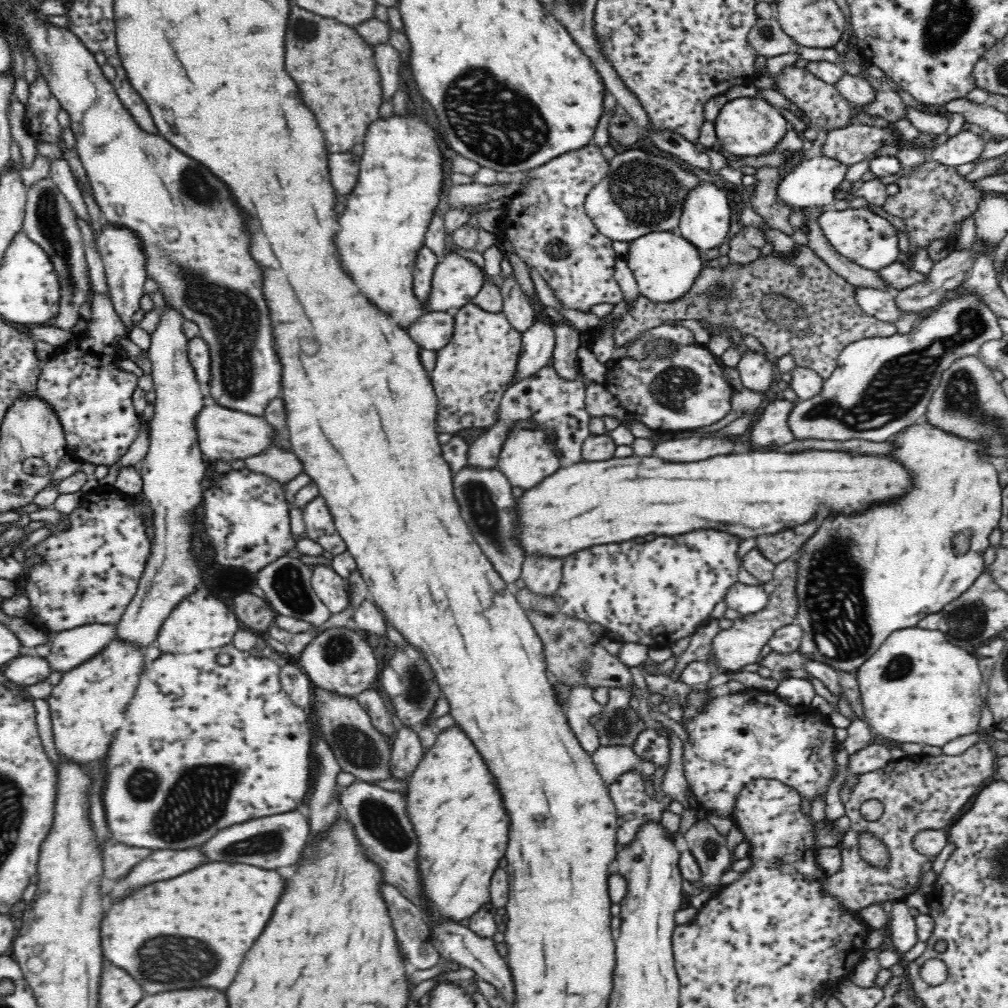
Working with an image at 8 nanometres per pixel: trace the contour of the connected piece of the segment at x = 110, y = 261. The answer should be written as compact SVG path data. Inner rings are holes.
M105 223L104 226L105 229L97 241L97 248L105 266L108 292L112 297L112 303L129 332L130 321L134 321L134 312L141 309L140 298L143 295L143 284L147 279L145 271L146 256L137 244L137 238L129 230L114 228Z

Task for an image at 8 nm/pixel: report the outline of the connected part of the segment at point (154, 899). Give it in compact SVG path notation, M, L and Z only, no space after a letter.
M202 864L114 902L100 928L104 958L127 970L148 994L196 986L226 990L282 892L284 880L276 872L248 864Z

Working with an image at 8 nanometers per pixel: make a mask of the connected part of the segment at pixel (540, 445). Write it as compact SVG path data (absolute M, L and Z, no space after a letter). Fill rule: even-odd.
M514 424L509 428L502 443L496 468L510 480L512 486L520 488L534 488L548 476L560 470L560 464L565 464L563 458L550 448L550 443L544 429L530 424Z

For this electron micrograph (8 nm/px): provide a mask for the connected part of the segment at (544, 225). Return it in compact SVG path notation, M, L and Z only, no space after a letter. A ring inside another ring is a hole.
M594 143L565 152L549 163L527 172L526 176L531 180L528 188L522 194L508 199L508 206L503 209L502 228L496 238L512 239L516 255L539 270L554 290L556 298L568 309L590 312L594 304L618 304L624 299L624 291L614 276L614 263L619 256L613 249L613 240L608 239L594 226L585 209L586 195L598 182L603 181L608 170L601 147Z

